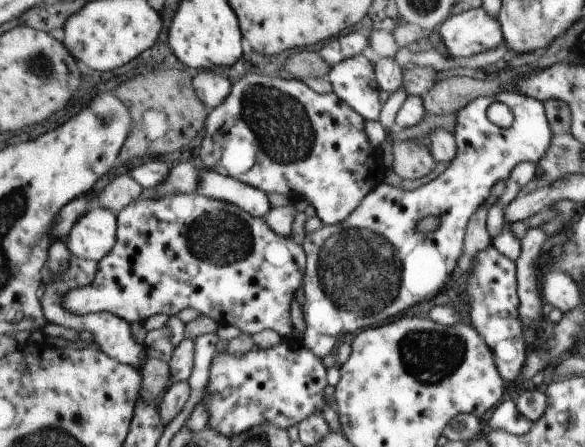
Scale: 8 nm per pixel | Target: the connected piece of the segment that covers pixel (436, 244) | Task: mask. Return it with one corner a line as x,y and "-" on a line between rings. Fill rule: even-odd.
502,92
491,96
480,96
456,113
455,127
451,132
456,144
456,153
443,173
413,191
403,191
382,182
364,196
360,205
343,222
323,224
317,231
305,234
303,237
301,246
305,251
306,267
303,276
302,315
306,327
301,335
301,343
313,356
331,357
335,339
321,335
321,333
327,333
329,329
327,323
339,321
341,333
365,330
371,328
371,325
379,326
379,323
385,321
385,317
393,317
417,301
431,299
437,291
448,292
450,274
462,253
467,221
475,209
489,196
489,188
497,181
505,181
511,169
520,162
537,165
550,147
552,134
544,106
538,100
524,94
-
493,101
501,101
509,107
513,119
509,127
495,127
493,123
487,121
485,111
-
429,215
440,219
438,229
429,234
417,232
416,223
-
319,313
321,313
319,327
323,327
321,333
313,329
315,317

